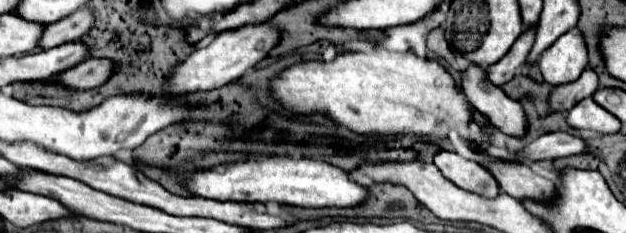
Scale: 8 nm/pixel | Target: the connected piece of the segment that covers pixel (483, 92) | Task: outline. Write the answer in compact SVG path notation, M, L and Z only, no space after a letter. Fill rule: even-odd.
M470 65L462 87L466 97L470 97L470 103L474 103L474 107L486 115L496 129L516 139L526 135L528 117L522 103L506 97L500 87L490 87L490 83L486 83L484 69Z

